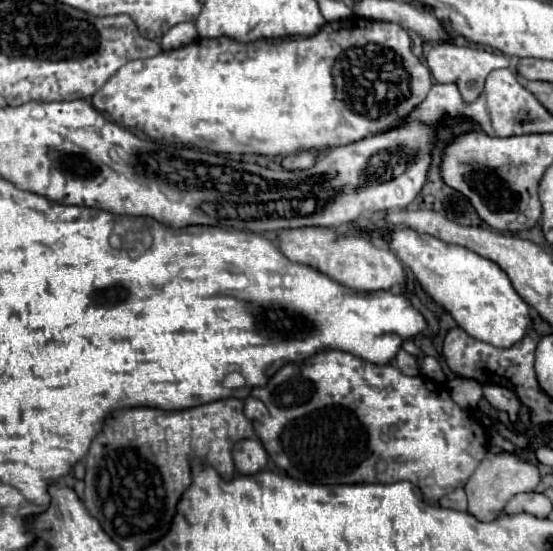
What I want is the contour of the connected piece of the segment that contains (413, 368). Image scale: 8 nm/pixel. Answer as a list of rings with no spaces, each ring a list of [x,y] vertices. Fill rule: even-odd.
[[[399,350],[399,352],[397,352],[395,366],[397,366],[403,374],[407,374],[407,376],[417,376],[417,374],[419,374],[419,364],[417,364],[415,356],[411,356],[411,354],[405,352],[405,350]]]

